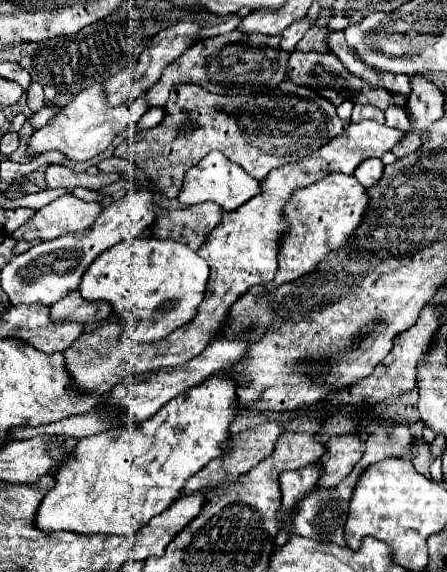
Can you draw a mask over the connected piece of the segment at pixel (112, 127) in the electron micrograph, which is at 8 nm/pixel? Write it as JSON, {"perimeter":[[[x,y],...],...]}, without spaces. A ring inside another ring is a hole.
{"perimeter":[[[95,83],[93,87],[81,91],[45,127],[37,129],[31,135],[31,139],[27,143],[25,155],[37,157],[37,155],[47,153],[47,151],[59,151],[59,153],[63,153],[71,161],[87,161],[87,159],[93,159],[95,155],[99,155],[101,151],[105,151],[109,147],[109,143],[113,141],[113,137],[117,133],[121,133],[127,125],[137,123],[147,109],[149,107],[147,107],[147,103],[145,103],[143,97],[139,97],[133,103],[127,103],[127,105],[107,107],[107,99],[103,95],[103,87],[99,83]]]}

